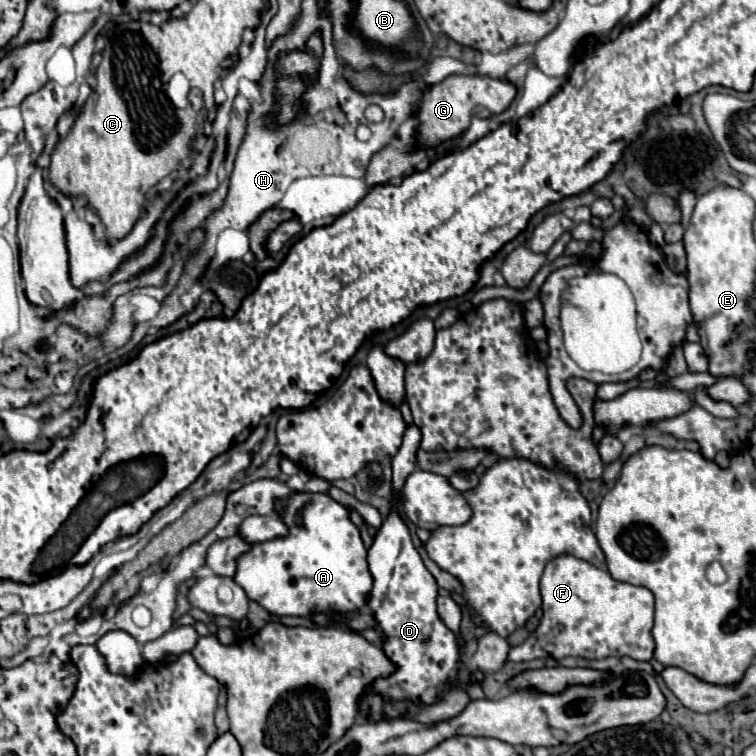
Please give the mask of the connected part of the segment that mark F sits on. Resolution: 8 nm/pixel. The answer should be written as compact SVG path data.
M558 556L546 566L540 592L544 610L540 626L522 646L509 651L508 662L525 662L546 656L556 660L566 656L586 660L602 660L608 656L630 656L642 662L652 660L654 640L650 630L654 620L654 596L648 588L618 582L606 570L600 570L586 560Z

